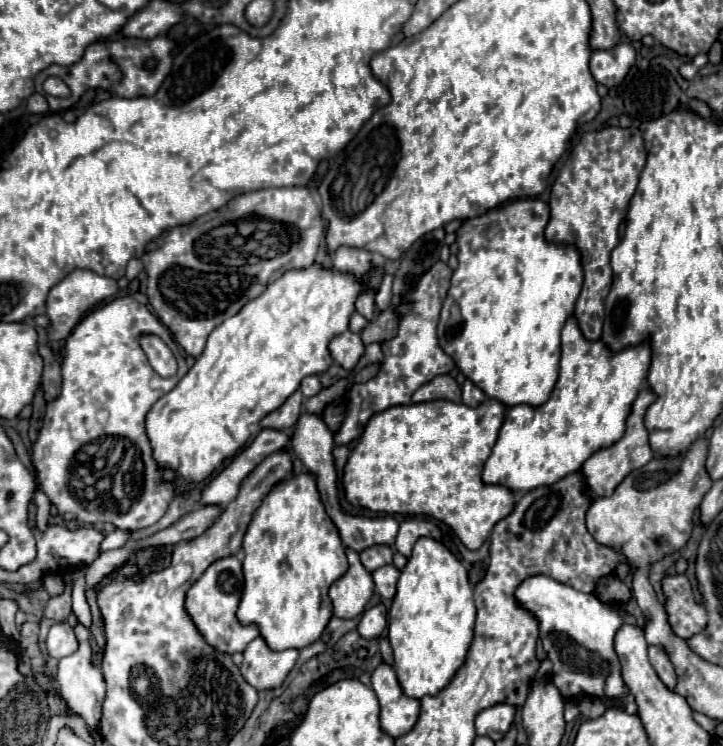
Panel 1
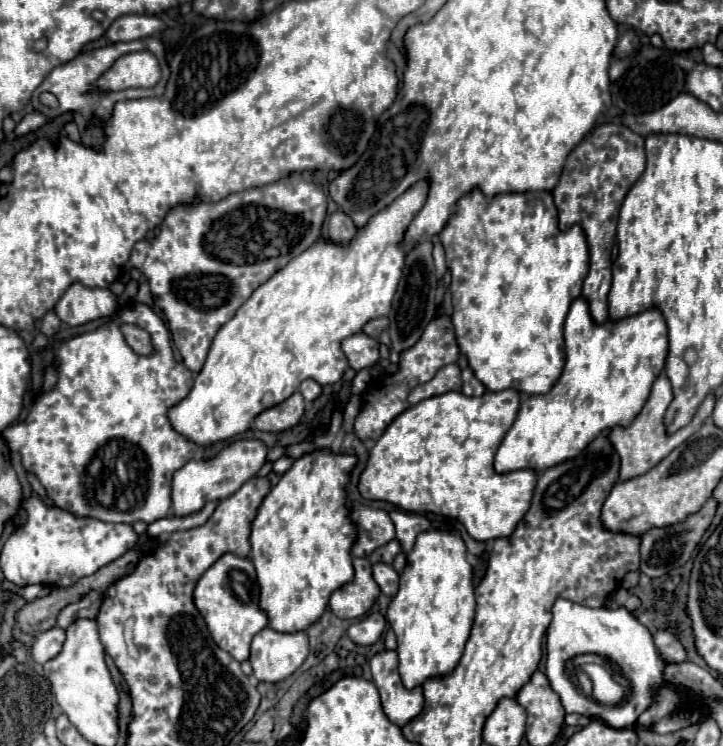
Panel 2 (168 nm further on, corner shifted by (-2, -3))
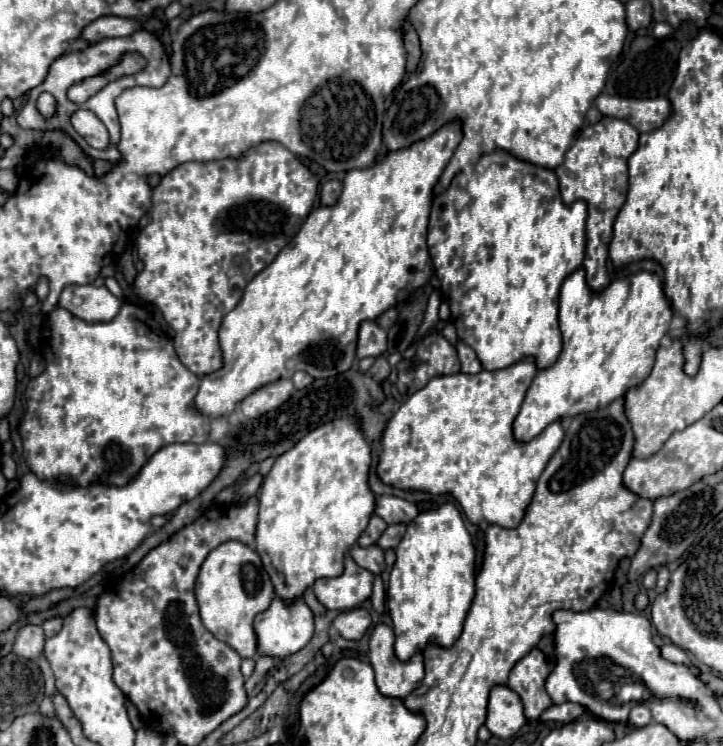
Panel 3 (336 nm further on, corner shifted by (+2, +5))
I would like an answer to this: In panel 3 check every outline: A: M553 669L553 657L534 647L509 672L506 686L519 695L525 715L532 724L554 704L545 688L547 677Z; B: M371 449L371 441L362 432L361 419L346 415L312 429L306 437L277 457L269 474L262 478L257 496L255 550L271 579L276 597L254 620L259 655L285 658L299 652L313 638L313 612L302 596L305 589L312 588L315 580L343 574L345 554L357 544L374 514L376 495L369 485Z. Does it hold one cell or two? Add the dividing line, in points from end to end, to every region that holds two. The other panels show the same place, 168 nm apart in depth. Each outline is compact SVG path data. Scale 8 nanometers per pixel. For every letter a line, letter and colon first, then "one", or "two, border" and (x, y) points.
A: one
B: two, border (276, 596), (280, 596), (286, 601), (291, 601), (298, 596), (301, 597)

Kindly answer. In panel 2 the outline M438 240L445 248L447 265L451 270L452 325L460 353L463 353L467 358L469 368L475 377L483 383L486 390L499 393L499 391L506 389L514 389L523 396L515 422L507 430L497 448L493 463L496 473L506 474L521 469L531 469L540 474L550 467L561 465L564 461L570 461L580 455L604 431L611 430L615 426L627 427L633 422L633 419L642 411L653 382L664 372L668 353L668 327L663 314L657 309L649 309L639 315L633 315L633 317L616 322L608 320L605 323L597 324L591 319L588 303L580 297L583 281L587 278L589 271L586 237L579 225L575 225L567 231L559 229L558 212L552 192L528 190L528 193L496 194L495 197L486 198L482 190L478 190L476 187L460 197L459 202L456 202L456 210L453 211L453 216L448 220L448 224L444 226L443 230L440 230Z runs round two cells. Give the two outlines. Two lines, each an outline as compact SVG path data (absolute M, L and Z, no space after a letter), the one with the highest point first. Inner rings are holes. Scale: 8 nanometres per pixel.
M472 189L456 202L456 210L448 220L448 224L440 230L438 237L442 247L445 248L448 268L451 270L450 292L452 296L453 317L456 341L459 344L460 353L469 361L469 368L475 377L483 383L486 390L499 393L506 389L514 389L521 396L534 396L548 393L555 385L557 379L563 372L566 353L564 345L564 323L569 313L571 304L581 296L583 281L587 278L589 271L589 253L583 229L575 225L567 231L561 231L558 224L558 212L554 203L552 192L531 191L528 193L505 193L496 194L495 197L486 198L482 190Z
M579 296L572 302L567 318L565 318L564 345L566 353L565 365L563 372L559 376L559 379L557 379L555 385L552 385L552 388L548 393L521 397L520 408L517 417L515 418L515 422L511 425L510 429L507 430L507 433L502 439L495 454L493 466L496 473L506 474L521 469L531 469L540 474L542 471L550 469L550 467L561 465L564 461L570 461L570 459L580 455L580 453L582 453L582 451L586 449L596 439L596 437L599 437L600 434L604 433L604 431L611 430L615 426L629 426L629 424L633 422L633 419L635 419L635 417L637 417L637 415L642 411L651 392L653 382L655 382L657 377L664 372L665 361L668 353L668 327L663 314L657 309L649 309L648 311L639 313L639 315L633 315L633 317L627 317L627 319L621 321L610 322L610 320L608 320L605 321L605 323L597 324L593 319L591 319L587 301Z

